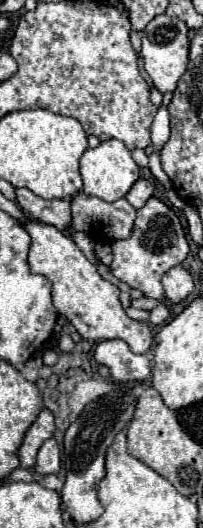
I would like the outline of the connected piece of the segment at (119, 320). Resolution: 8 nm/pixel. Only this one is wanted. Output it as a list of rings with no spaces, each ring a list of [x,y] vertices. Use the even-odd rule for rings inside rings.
[[[28,222],[22,226],[32,238],[30,252],[28,252],[30,272],[50,278],[54,306],[62,316],[66,316],[74,324],[78,334],[84,340],[94,342],[120,338],[136,354],[146,354],[152,346],[150,326],[146,322],[138,322],[126,316],[118,300],[120,290],[98,274],[96,266],[86,260],[86,256],[78,250],[74,240],[68,234],[44,222]]]

